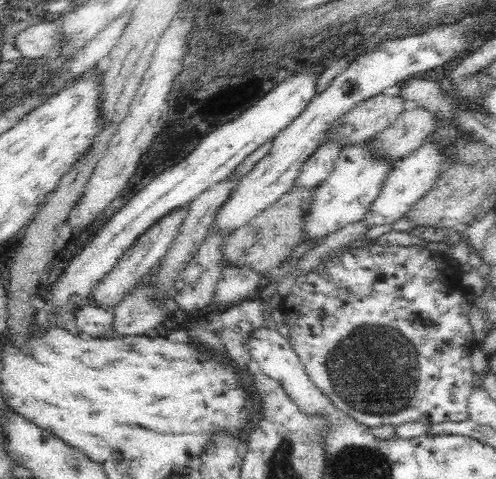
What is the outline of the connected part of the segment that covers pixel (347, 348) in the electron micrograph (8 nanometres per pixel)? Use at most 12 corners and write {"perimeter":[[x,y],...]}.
{"perimeter":[[425,246],[347,247],[281,329],[367,428],[468,418],[473,312]]}

